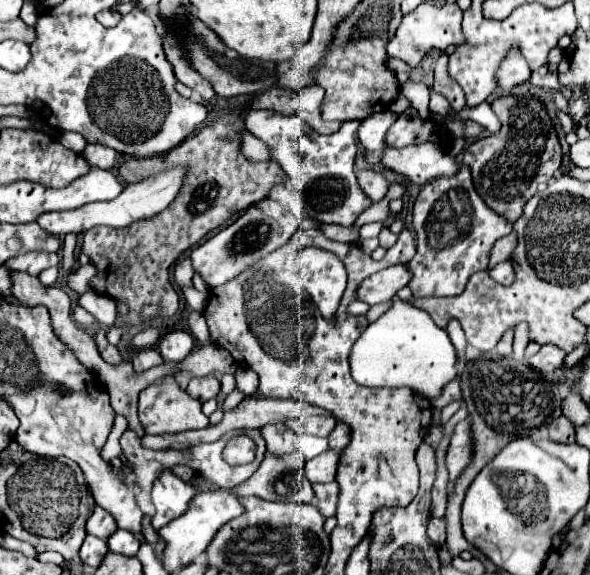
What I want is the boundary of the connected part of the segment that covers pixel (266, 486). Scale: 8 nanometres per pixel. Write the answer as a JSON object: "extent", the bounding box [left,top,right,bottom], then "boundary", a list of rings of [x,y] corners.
{"extent":[234,452,314,504],"boundary":[[[266,452],[260,468],[254,472],[254,476],[250,476],[250,480],[246,480],[244,484],[240,484],[238,488],[234,488],[234,492],[238,492],[240,496],[258,496],[262,500],[272,500],[272,502],[302,502],[308,504],[314,500],[314,490],[312,484],[306,480],[304,474],[304,456],[298,452],[292,454],[284,454],[284,456],[274,456],[270,452]]]}

